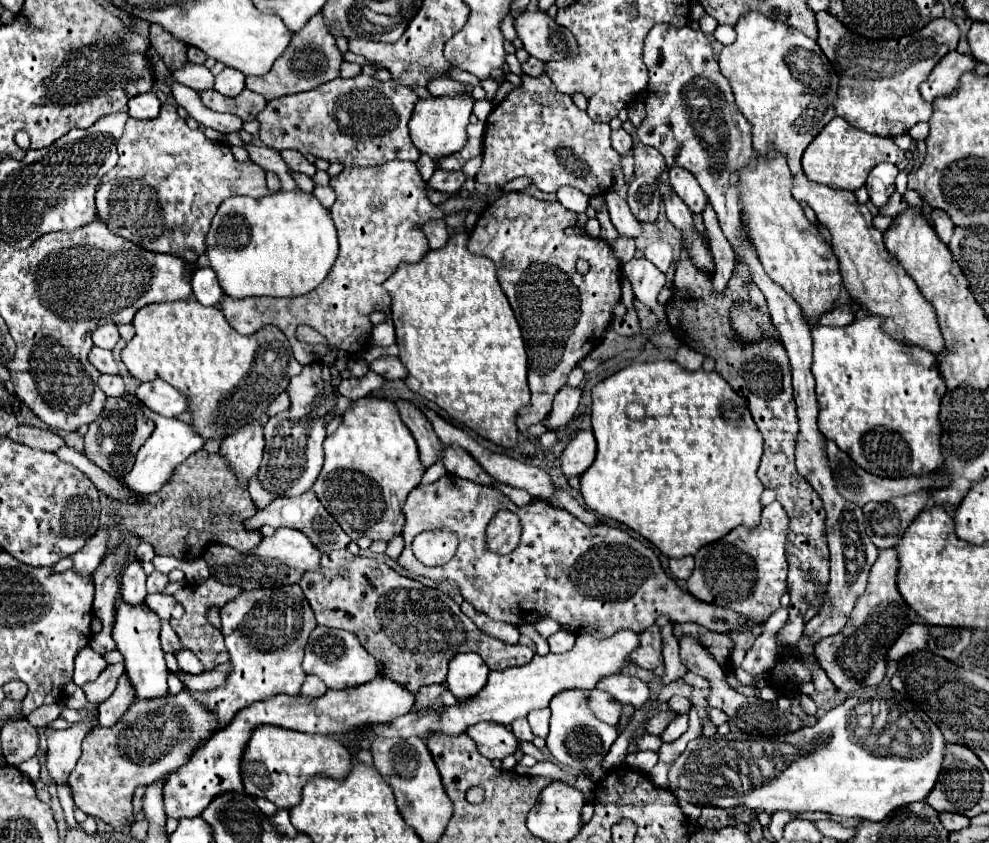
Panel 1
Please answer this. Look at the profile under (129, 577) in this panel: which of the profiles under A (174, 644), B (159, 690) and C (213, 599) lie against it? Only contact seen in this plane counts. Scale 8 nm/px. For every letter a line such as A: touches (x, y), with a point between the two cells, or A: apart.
A: apart
B: touches (132, 603)
C: apart

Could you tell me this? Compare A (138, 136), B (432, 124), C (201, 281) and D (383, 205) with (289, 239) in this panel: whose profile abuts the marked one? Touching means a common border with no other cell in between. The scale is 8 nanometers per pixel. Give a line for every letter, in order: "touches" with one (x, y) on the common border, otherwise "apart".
A: touches (218, 208)
B: apart
C: touches (217, 280)
D: touches (309, 291)

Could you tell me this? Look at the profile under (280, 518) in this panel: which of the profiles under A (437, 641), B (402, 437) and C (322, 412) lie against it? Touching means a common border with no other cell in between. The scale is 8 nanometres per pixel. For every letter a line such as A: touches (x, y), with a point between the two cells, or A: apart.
A: touches (334, 550)
B: touches (330, 514)
C: touches (292, 496)

